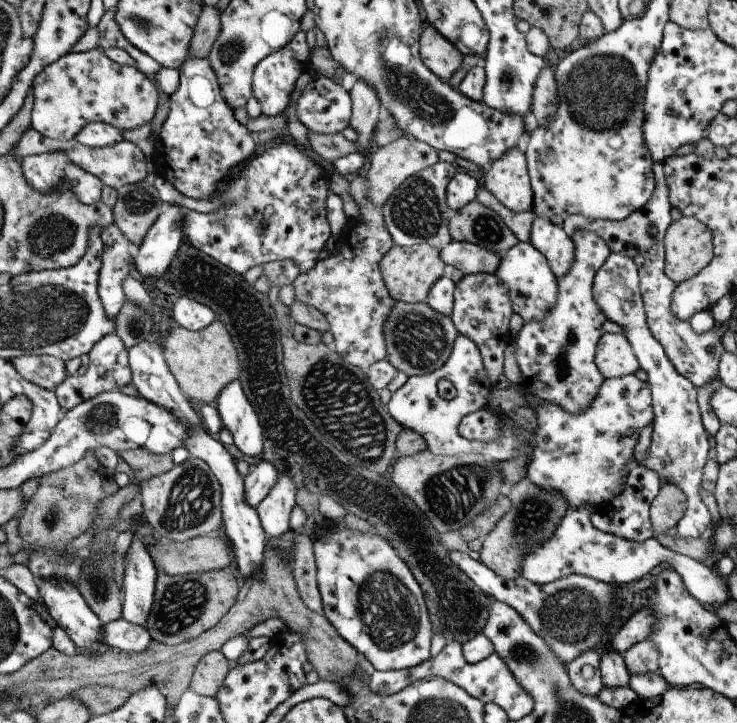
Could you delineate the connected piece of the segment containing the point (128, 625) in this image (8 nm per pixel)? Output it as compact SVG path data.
M120 618L101 628L101 640L119 651L142 652L148 648L152 638L145 627Z

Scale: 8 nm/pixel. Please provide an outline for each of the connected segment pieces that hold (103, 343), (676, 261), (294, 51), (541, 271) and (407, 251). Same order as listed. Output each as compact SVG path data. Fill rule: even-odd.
M115 332L101 338L88 353L88 358L89 363L83 376L68 376L61 385L55 388L54 391L62 408L74 408L81 402L94 398L100 393L119 390L121 386L131 382L129 354L124 343Z
M681 217L667 228L662 244L665 246L665 273L676 284L696 276L713 257L712 231L696 217Z
M298 31L292 40L280 50L263 58L255 67L253 72L253 95L261 104L262 112L268 116L282 115L289 106L290 96L294 91L296 80L300 74L312 70L310 55L312 50L306 43L306 33Z
M520 241L515 244L502 258L496 276L509 288L513 312L519 314L523 318L524 324L529 321L541 321L550 309L555 307L557 303L558 283L557 278L551 271L550 265L546 257L534 248L532 243Z
M422 243L414 247L394 245L379 262L379 267L390 296L395 301L422 303L430 287L444 274L446 263L441 259L440 250L431 244Z

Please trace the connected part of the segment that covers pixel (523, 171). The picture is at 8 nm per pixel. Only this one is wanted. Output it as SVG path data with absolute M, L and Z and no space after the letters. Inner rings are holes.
M518 147L509 148L479 175L481 183L514 212L533 210L533 188L525 154Z

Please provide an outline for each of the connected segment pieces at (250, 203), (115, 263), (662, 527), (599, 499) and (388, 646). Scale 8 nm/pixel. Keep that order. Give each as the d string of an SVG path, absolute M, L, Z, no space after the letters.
M286 138L281 146L269 148L260 156L252 158L247 162L241 176L232 180L230 187L221 194L225 205L219 211L199 213L186 208L182 221L184 240L196 250L241 275L252 266L285 258L294 260L301 273L314 267L319 260L320 250L326 246L327 240L334 236L325 207L326 199L331 193L329 173L307 155L301 154L300 149L297 142Z
M114 223L103 228L101 239L103 255L97 293L106 314L114 320L127 300L123 282L134 273L132 258L136 249Z
M674 483L662 485L651 502L649 516L656 535L673 532L687 509L687 496Z
M626 375L623 377L604 379L596 398L593 399L592 404L589 405L583 413L575 413L573 415L572 413L566 412L560 405L548 403L548 405L536 409L536 414L538 426L535 430L535 447L533 448L531 461L527 466L527 477L530 479L530 482L533 482L537 487L545 488L551 493L556 493L557 495L563 496L569 508L568 512L574 512L575 509L584 505L589 505L594 509L602 503L613 501L621 493L623 481L626 480L625 475L629 473L631 465L636 463L636 460L634 459L634 446L636 446L636 440L638 440L640 432L642 432L642 428L653 422L655 417L652 406L650 385L646 381L638 379L636 375Z
M344 528L336 532L328 532L325 537L313 541L313 553L317 566L317 583L323 602L322 614L336 627L337 634L347 640L364 658L371 670L387 671L390 669L409 669L427 661L431 657L431 640L433 637L433 626L426 606L424 593L416 577L412 574L411 568L397 555L392 545L378 534L374 533L353 533Z

